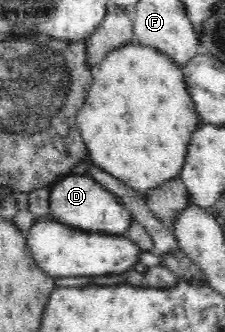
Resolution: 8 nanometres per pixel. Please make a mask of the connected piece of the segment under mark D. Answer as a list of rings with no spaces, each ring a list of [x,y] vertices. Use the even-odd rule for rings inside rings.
[[[68,174],[55,183],[49,195],[50,215],[55,221],[84,231],[123,236],[134,221],[132,213],[119,203],[117,196],[89,175]]]

